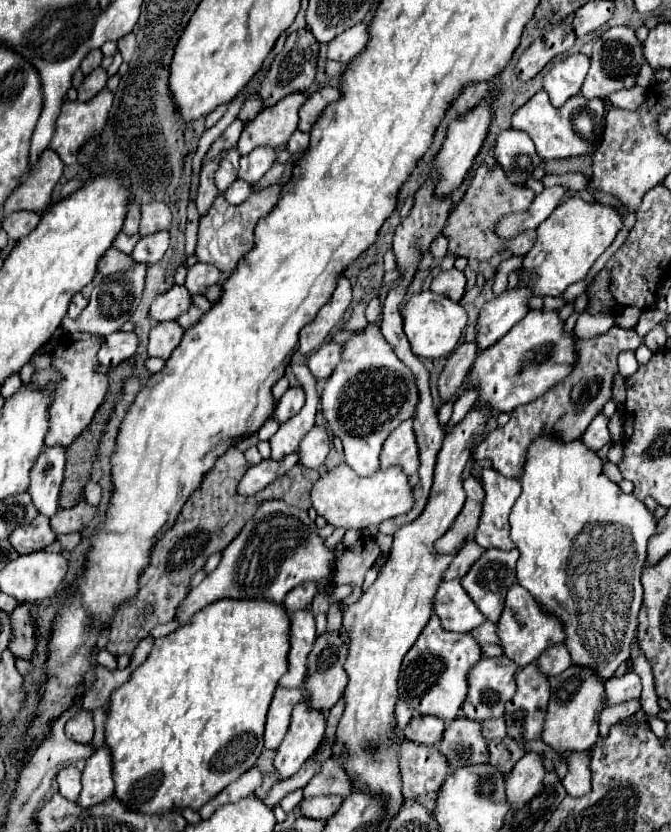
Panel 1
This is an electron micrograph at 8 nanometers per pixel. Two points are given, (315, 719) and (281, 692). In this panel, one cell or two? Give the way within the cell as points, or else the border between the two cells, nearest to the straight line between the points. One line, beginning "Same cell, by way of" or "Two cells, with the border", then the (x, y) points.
Two cells, with the border (276, 750), (282, 744), (282, 741), (284, 741), (284, 737), (286, 736), (288, 727), (290, 727), (291, 714), (294, 710), (294, 707), (306, 698)

